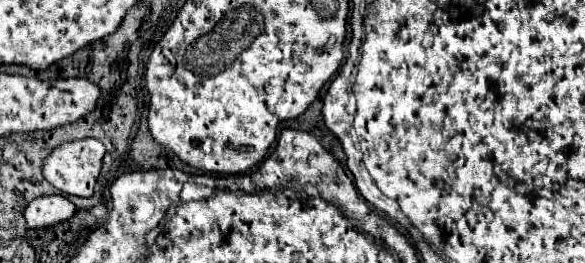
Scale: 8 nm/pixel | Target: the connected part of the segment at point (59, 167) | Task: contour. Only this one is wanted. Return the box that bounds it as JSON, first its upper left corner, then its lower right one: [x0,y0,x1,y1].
[44,140,106,198]

